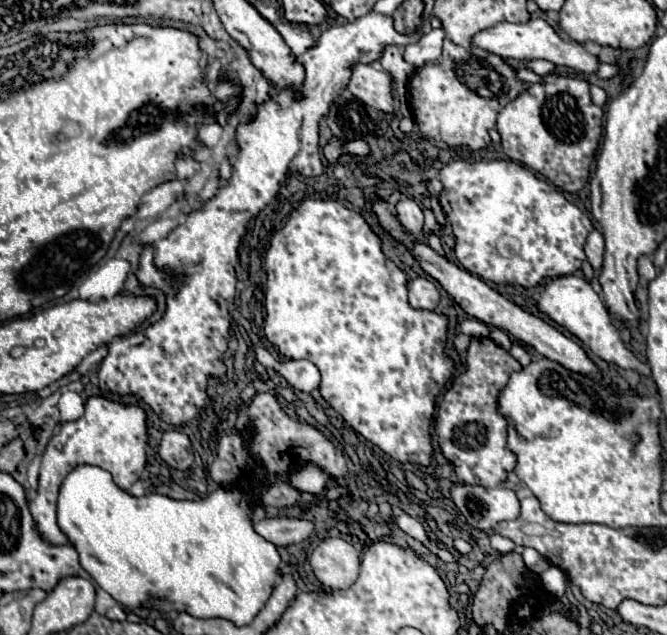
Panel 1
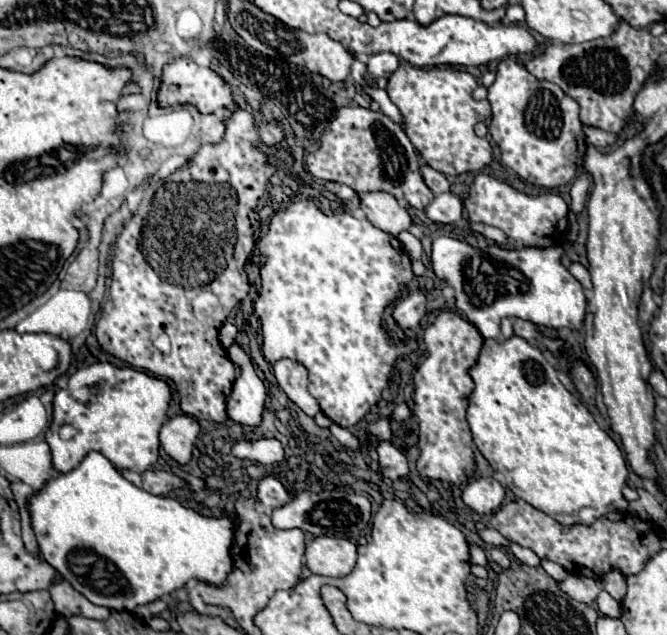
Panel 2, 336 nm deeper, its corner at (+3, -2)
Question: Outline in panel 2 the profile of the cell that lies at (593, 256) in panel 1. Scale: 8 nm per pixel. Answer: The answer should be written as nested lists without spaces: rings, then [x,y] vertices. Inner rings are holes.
[[[586,173],[580,175],[580,177],[576,179],[576,183],[572,185],[572,191],[570,191],[570,195],[572,195],[570,211],[572,211],[574,215],[580,215],[580,213],[584,211],[584,203],[586,203],[586,197],[588,197],[588,187],[590,187],[590,179],[588,179]]]

